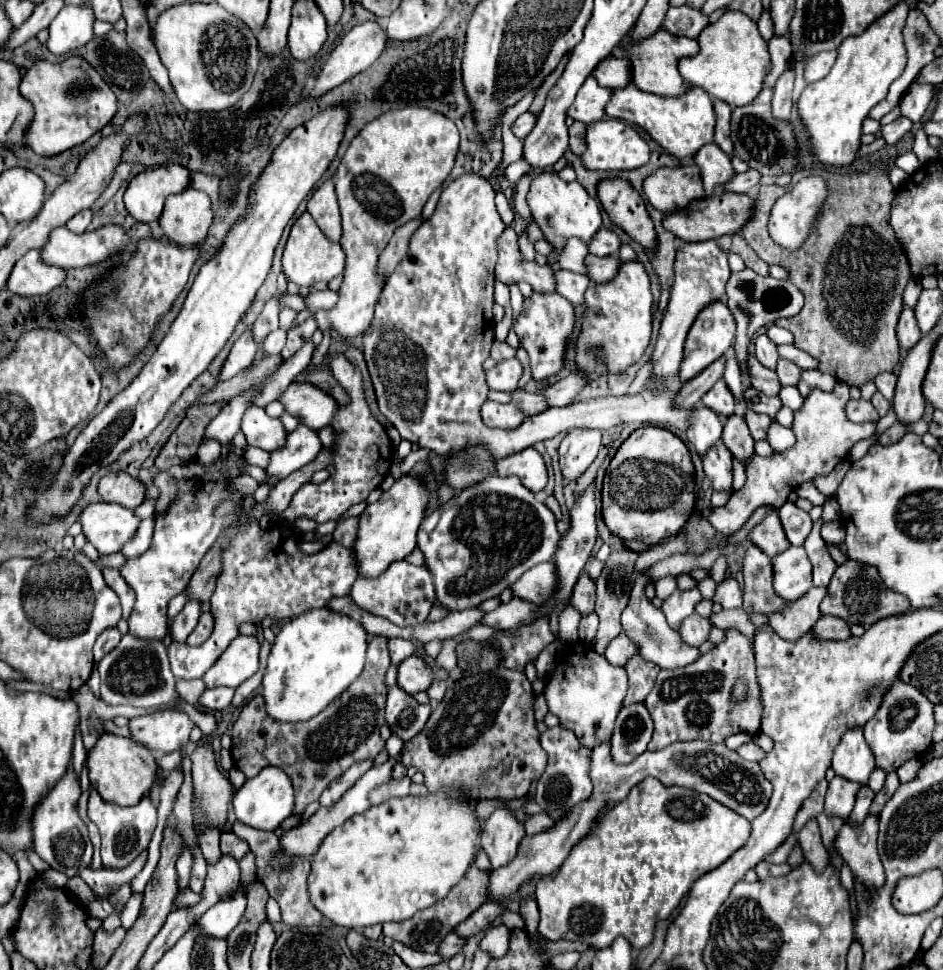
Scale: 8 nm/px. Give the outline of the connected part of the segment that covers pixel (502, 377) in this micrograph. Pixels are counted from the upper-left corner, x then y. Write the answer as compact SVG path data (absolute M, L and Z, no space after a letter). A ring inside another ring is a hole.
M516 358L504 360L504 362L498 362L492 370L486 372L486 384L488 384L490 390L512 392L512 390L516 390L514 386L518 386L520 374L522 374L522 366Z

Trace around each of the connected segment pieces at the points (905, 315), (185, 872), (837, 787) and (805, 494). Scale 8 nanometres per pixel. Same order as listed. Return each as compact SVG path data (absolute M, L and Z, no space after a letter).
M904 308L904 310L902 310L902 314L900 314L900 318L898 318L896 336L898 336L900 346L906 348L906 350L910 350L912 346L916 346L916 342L922 338L912 308Z
M186 844L182 846L182 854L176 862L176 870L180 876L180 886L188 886L188 878L190 878L190 870L192 870L192 854Z
M834 776L828 784L828 792L826 792L826 814L830 816L840 816L840 818L848 818L854 802L856 802L856 792L862 786L858 786L858 782L846 782L844 778Z
M802 482L802 486L798 486L796 488L796 494L800 496L800 498L806 498L806 500L810 500L812 504L816 504L816 506L822 506L822 502L826 500L816 488L814 488L814 484L812 482Z

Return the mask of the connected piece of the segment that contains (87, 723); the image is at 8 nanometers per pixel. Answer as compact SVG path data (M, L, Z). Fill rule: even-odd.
M84 686L82 690L76 690L76 694L72 696L74 702L78 704L78 712L80 712L80 728L82 728L82 740L84 746L90 750L96 740L104 734L102 728L102 718L116 718L116 716L140 716L140 714L148 714L148 710L142 708L132 708L132 706L108 706L104 704L100 698L96 698L92 694L92 690L88 686Z

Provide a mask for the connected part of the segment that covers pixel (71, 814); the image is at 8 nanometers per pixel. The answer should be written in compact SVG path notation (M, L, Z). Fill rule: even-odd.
M70 764L62 782L58 782L58 786L54 786L54 790L50 790L50 794L38 802L38 810L34 810L34 850L44 862L48 862L54 870L64 872L66 876L78 874L84 868L82 862L92 860L92 842L88 838L88 828L78 814L80 794L80 782Z

